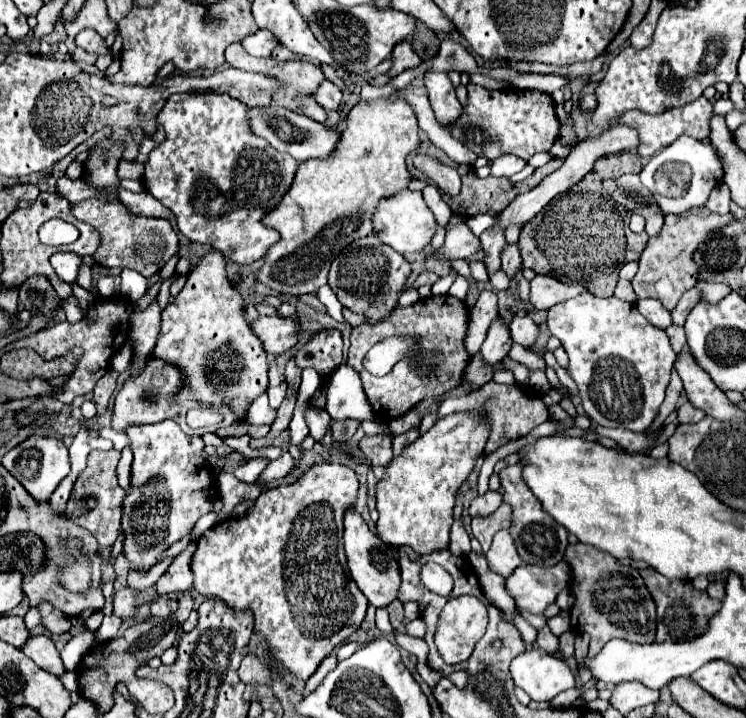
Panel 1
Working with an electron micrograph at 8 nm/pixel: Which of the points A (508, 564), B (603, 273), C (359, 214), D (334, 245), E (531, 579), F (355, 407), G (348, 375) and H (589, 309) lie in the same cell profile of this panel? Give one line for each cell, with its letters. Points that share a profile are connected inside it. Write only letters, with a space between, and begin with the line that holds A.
A
B
C D
E
F G
H

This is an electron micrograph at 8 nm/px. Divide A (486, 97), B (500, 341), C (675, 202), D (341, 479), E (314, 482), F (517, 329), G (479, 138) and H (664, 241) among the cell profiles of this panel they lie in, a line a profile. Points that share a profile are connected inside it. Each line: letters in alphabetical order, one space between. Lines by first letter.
A G
B
C
D E
F
H

